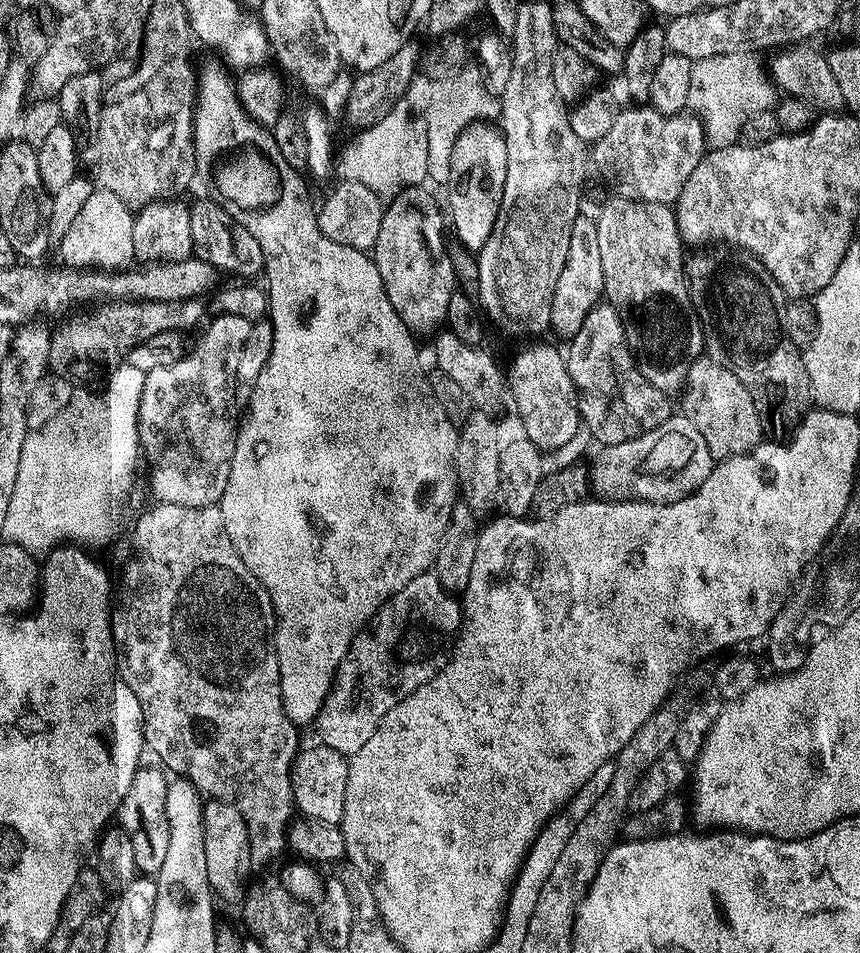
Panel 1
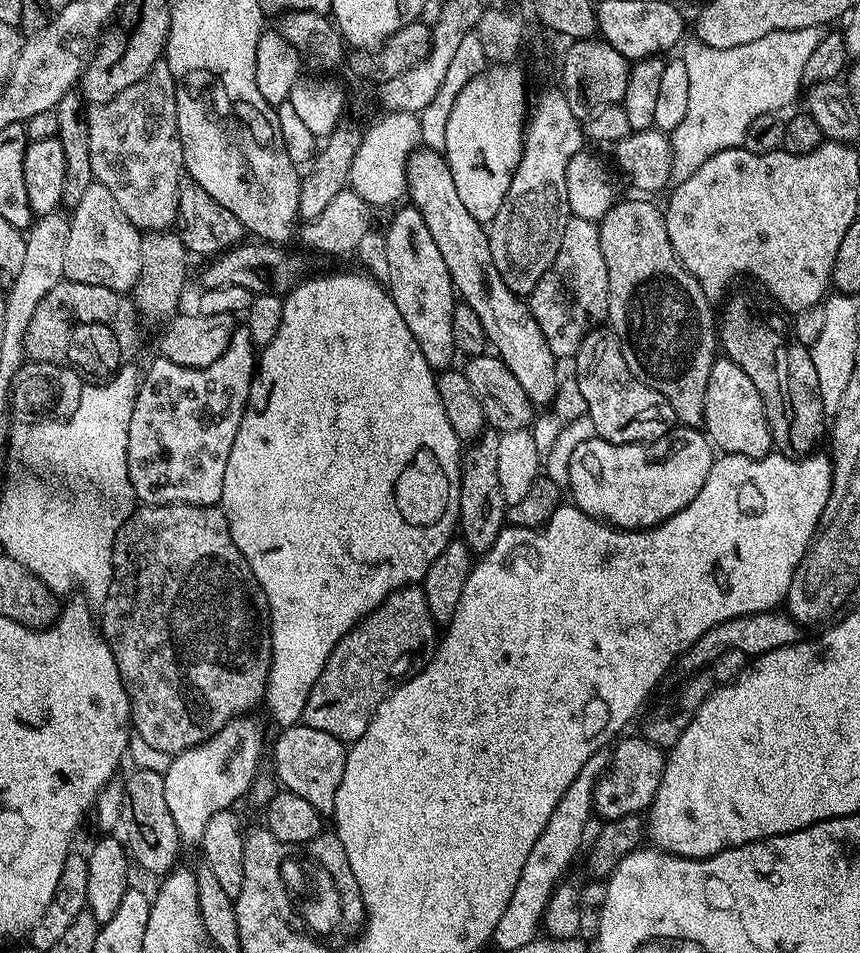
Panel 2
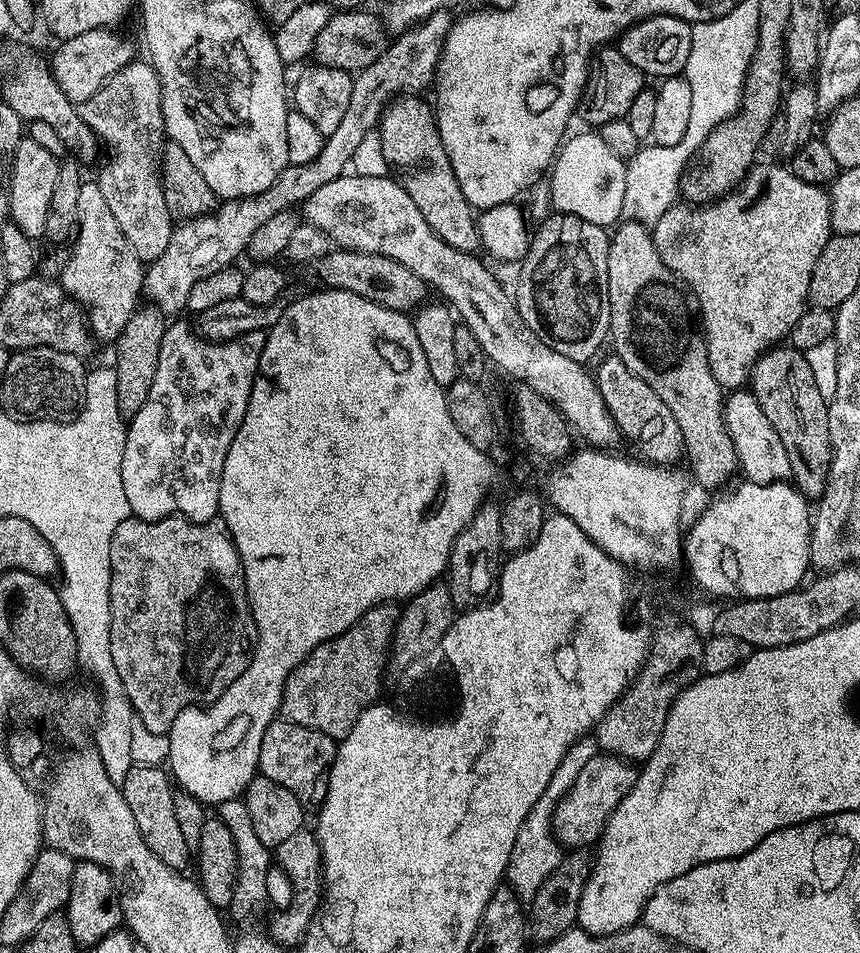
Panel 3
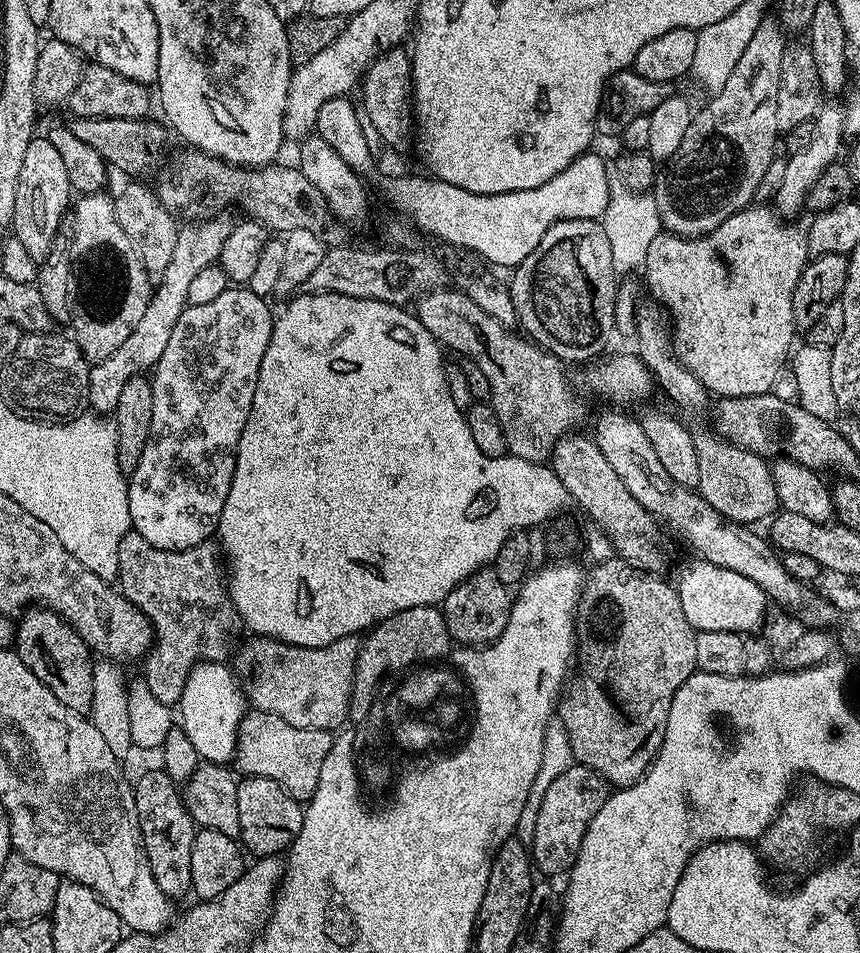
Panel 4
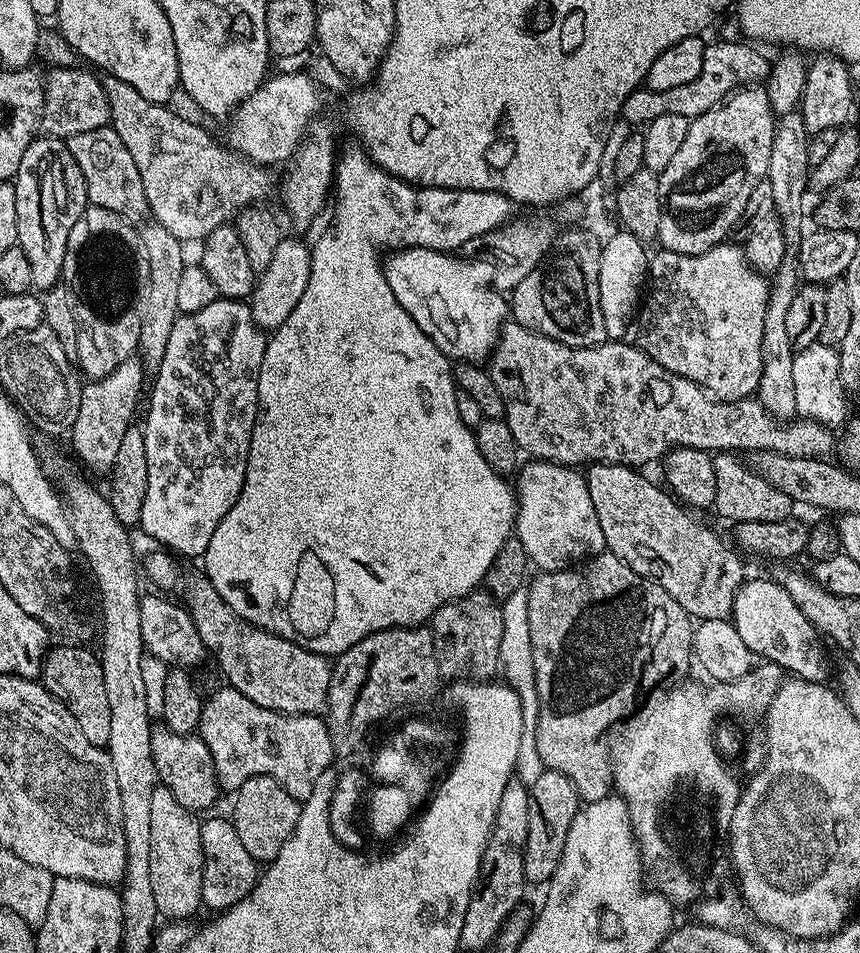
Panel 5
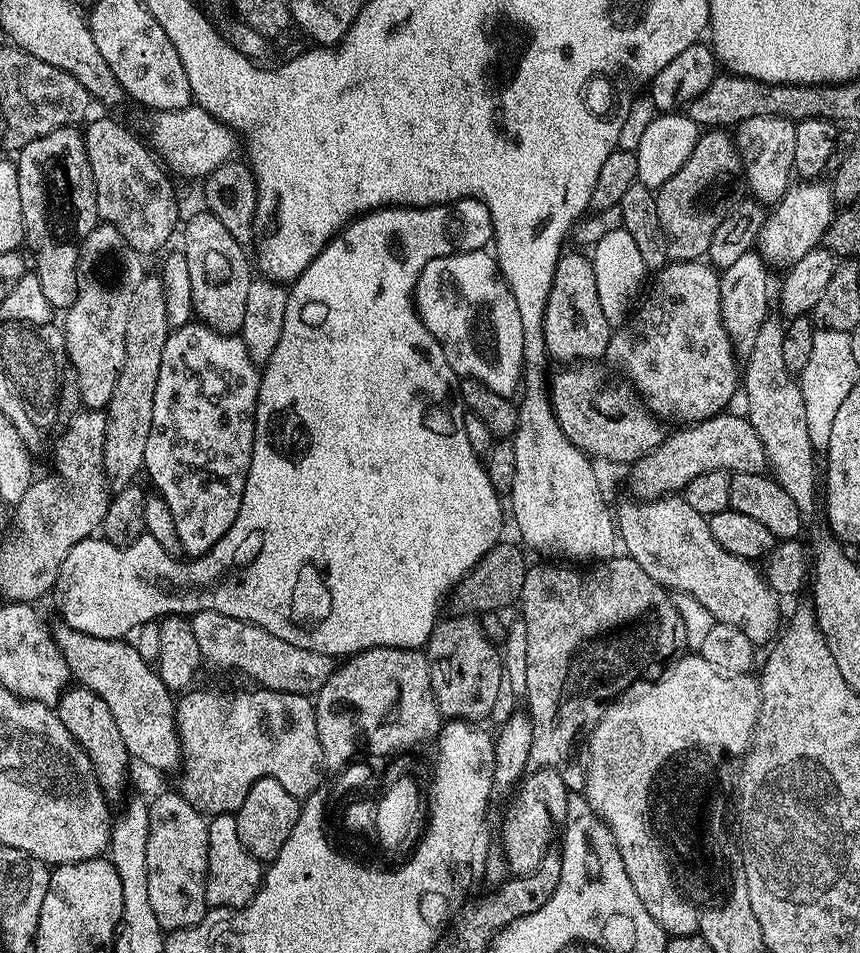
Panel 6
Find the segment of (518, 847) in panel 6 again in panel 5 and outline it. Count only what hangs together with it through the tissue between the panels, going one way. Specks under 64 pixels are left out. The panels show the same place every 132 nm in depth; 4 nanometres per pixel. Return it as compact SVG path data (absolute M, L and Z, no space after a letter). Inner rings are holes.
M545 770L528 788L528 805L530 826L524 851L524 879L529 885L544 886L552 879L554 870L558 870L562 846L566 846L566 834L570 834L570 822L574 822L574 814L582 806L582 801L566 774Z

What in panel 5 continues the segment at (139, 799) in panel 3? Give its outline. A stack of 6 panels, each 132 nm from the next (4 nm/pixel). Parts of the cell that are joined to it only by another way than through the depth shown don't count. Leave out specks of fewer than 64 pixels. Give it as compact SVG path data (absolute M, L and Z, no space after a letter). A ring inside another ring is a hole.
M158 786L150 798L150 887L154 890L154 906L157 913L168 922L188 922L196 911L201 911L202 898L202 834L201 821L197 813L186 810L174 794L163 786Z

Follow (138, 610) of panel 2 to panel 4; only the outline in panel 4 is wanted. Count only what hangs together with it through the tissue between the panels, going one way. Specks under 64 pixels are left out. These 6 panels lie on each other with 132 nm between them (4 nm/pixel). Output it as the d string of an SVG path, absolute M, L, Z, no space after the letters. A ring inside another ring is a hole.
M129 530L118 546L118 588L133 606L142 610L152 626L155 640L143 661L142 678L150 686L158 702L172 706L179 701L182 690L187 688L193 675L192 667L199 660L224 660L233 655L232 635L242 628L242 621L228 593L222 552L215 543L205 542L186 550L162 550L146 542L142 534Z

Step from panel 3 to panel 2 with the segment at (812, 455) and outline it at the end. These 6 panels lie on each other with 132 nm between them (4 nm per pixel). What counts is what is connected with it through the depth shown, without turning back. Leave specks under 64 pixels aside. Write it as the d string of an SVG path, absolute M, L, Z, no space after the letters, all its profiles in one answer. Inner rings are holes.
M763 290L755 291L736 293L733 291L723 301L724 309L721 312L719 309L718 312L718 344L727 359L742 366L745 374L750 374L750 382L754 382L758 394L762 394L762 406L768 419L775 451L779 455L793 458L807 456L815 449L812 447L815 446L816 439L826 432L826 413L818 390L818 374L814 370L812 353L796 340L790 331L785 313L781 311L776 301Z

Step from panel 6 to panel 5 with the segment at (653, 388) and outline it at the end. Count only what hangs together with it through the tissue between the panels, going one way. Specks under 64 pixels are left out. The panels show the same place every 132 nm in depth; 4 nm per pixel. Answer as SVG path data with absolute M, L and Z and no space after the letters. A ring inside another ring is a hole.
M732 242L715 244L710 250L702 254L678 254L677 252L657 251L657 256L651 257L648 266L648 276L650 277L650 287L643 297L640 311L638 313L638 323L634 328L634 343L641 348L647 356L654 358L658 366L694 382L705 392L716 397L717 400L747 400L755 393L756 387L762 378L762 325L766 322L766 306L768 305L769 281L761 273L749 264L744 256L743 247L732 245Z

